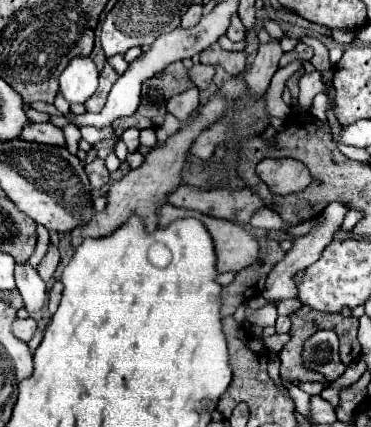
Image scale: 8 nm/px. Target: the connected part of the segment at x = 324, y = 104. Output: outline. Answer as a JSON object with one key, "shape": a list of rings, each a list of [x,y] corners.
{"shape":[[[318,93],[314,97],[314,107],[310,113],[314,113],[320,121],[326,121],[326,109],[328,109],[328,97],[326,97],[326,93]]]}

